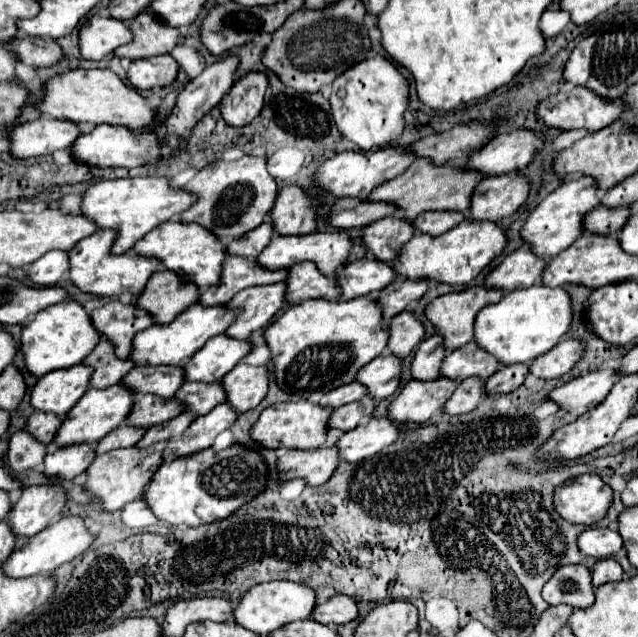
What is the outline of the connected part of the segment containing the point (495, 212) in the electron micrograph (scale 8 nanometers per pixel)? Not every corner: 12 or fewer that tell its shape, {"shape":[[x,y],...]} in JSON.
{"shape":[[521,174],[487,176],[471,196],[467,218],[499,222],[525,202]]}

